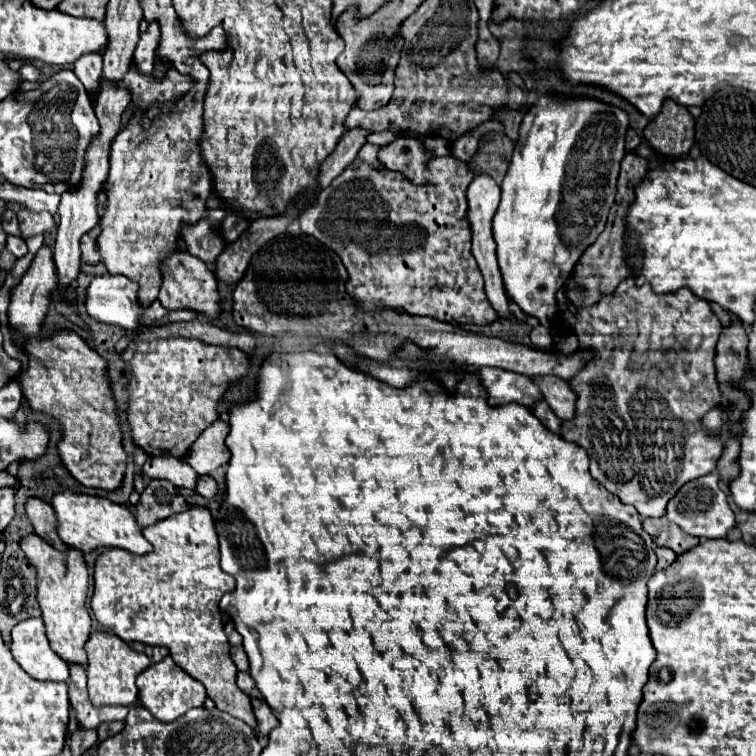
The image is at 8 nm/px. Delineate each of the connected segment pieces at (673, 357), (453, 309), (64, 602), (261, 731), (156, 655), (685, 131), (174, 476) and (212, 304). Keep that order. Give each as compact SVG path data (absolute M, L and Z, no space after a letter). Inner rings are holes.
M628 276L624 278L616 292L614 294L602 294L600 300L596 304L592 304L592 308L578 308L574 314L570 310L562 310L557 303L559 322L564 322L564 327L568 327L568 320L570 320L570 326L574 330L574 334L580 338L580 348L582 350L590 350L594 354L592 360L584 362L582 364L582 370L572 378L568 380L570 388L574 390L576 394L576 414L572 420L566 420L562 422L562 438L564 440L570 440L570 442L576 442L580 444L588 456L590 456L590 474L594 480L598 480L608 492L616 494L624 504L632 504L636 506L638 514L642 518L660 518L664 512L666 512L666 504L668 500L690 480L694 478L700 478L700 476L706 476L710 474L720 456L722 456L722 448L724 448L724 442L718 440L718 438L708 438L706 432L704 432L704 426L700 424L700 418L714 406L720 402L722 394L720 394L720 388L718 388L718 382L716 382L716 368L714 368L714 348L716 348L716 342L718 342L718 336L720 336L720 320L712 314L710 306L706 300L698 300L698 296L694 296L690 292L690 288L680 288L678 292L668 292L668 294L656 294L652 292L652 288L648 284L644 286L636 286L636 276ZM586 336L604 336L602 344L596 344L596 346L586 346Z
M450 155L448 156L435 156L427 163L427 170L425 171L427 184L414 184L410 182L404 174L396 171L376 171L372 170L372 166L368 166L362 160L354 160L328 188L324 188L318 196L316 202L310 202L310 206L306 206L300 212L300 230L308 236L314 236L318 242L322 242L324 246L332 248L340 260L344 262L346 270L348 270L348 284L346 290L352 294L354 300L358 300L362 304L364 310L374 310L374 308L394 308L400 312L408 312L408 314L418 314L418 316L430 316L442 322L450 322L450 324L490 324L494 320L498 320L498 312L494 312L492 304L486 298L484 292L484 278L474 262L474 256L470 252L470 230L468 230L468 220L466 220L466 188L474 176L472 170L468 170L466 163L458 160Z
M28 534L20 540L20 548L30 560L30 566L36 570L36 588L38 588L38 604L42 610L42 620L46 624L46 636L50 640L50 648L66 662L86 664L84 644L90 636L90 614L86 612L86 592L88 592L88 572L84 554L78 548L66 548L66 552L58 552L54 546L40 540L38 534Z
M254 698L252 706L254 706L254 716L256 716L256 720L258 720L258 726L254 728L254 732L256 732L258 736L268 736L270 730L278 726L278 718L274 716L272 708L270 708L268 704L264 704L264 702L260 702L258 698Z
M134 642L134 644L132 644L132 648L136 648L136 650L144 652L152 662L158 662L158 660L162 660L164 656L168 656L168 650L166 650L166 648L160 648L160 646L146 646L146 644Z
M666 100L660 114L644 128L644 138L658 154L668 158L686 156L694 144L694 118L684 106Z
M160 456L148 458L144 464L144 474L150 478L164 478L174 482L178 488L194 488L198 474L190 468L190 464L182 458L174 456Z
M174 250L162 260L162 288L160 288L158 300L162 302L162 306L170 310L192 308L210 318L220 312L220 306L218 306L220 296L216 290L216 278L212 268L186 250Z

